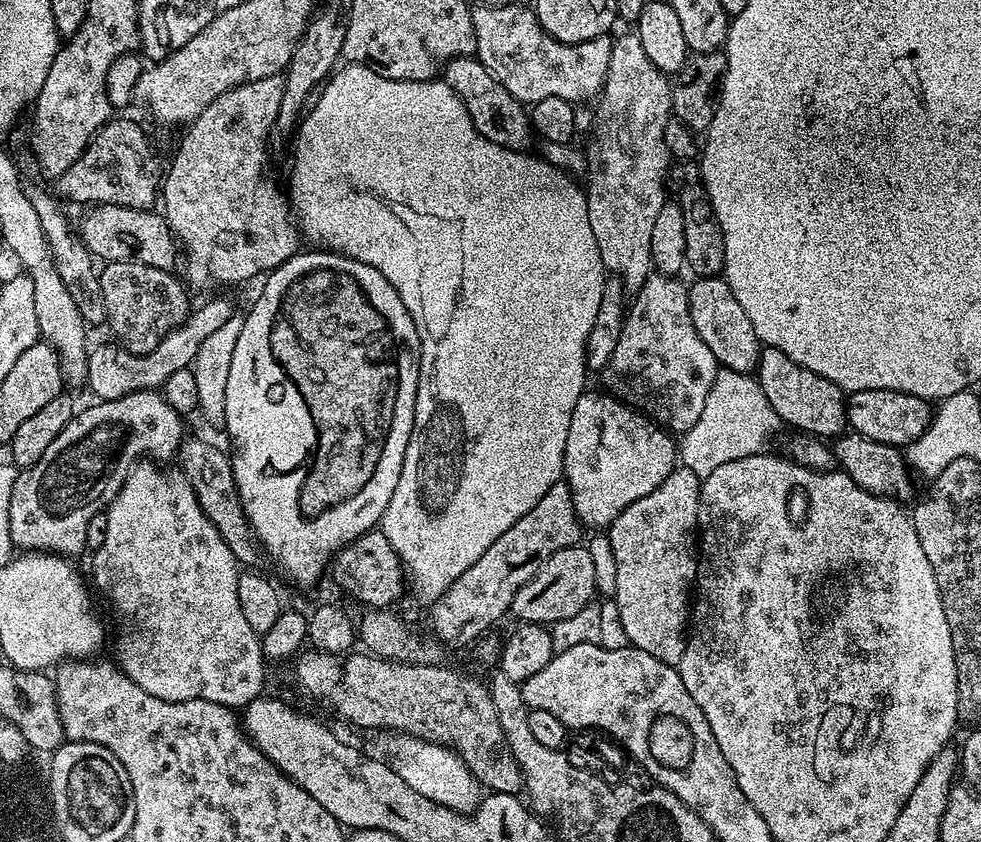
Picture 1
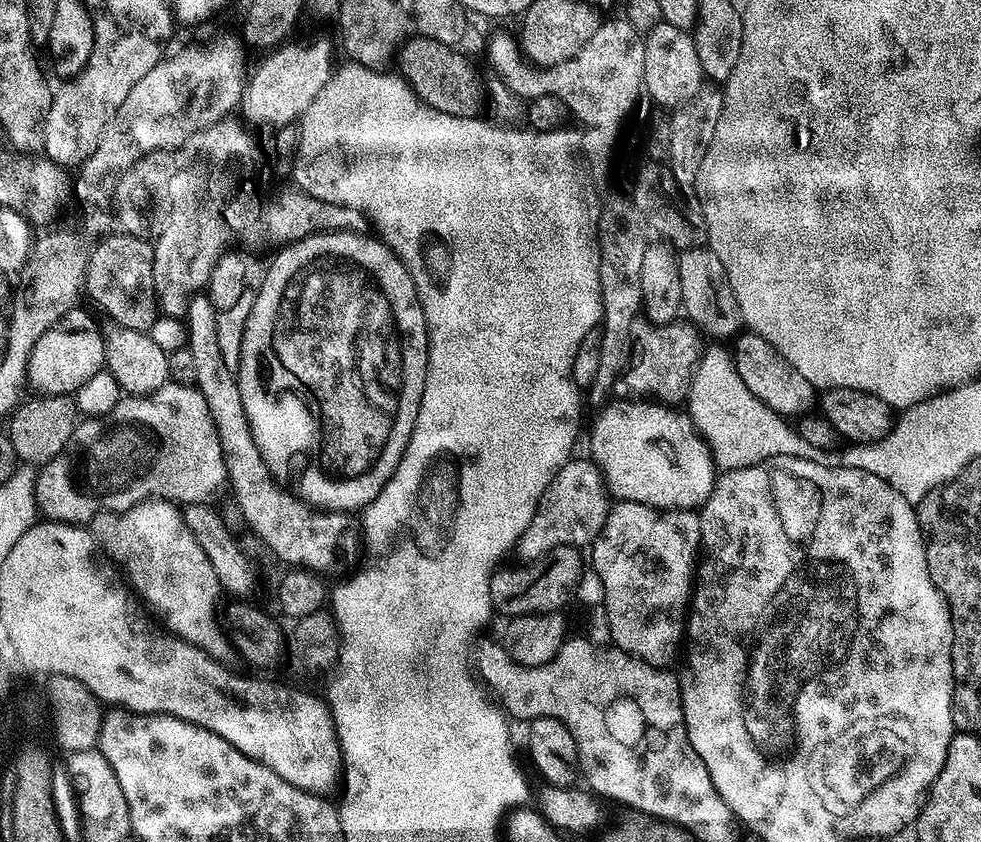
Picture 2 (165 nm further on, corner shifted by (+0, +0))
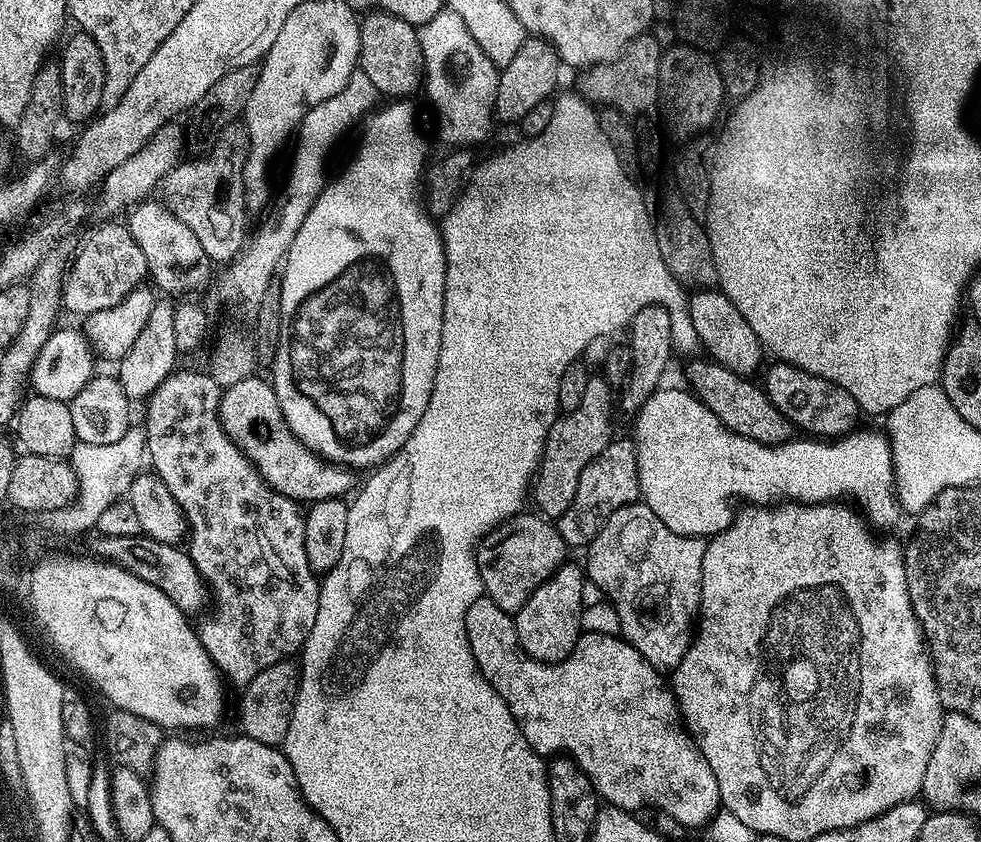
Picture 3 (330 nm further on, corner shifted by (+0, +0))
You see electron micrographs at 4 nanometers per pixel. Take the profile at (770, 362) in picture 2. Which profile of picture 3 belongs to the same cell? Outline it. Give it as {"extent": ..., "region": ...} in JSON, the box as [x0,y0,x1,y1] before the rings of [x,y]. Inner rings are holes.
{"extent":[688,290,766,378],"region":[[[696,290],[691,293],[688,309],[690,319],[694,321],[694,330],[698,330],[701,349],[705,353],[708,351],[707,355],[726,370],[745,378],[755,377],[755,372],[766,357],[766,349],[758,334],[750,330],[750,322],[738,314],[738,306],[734,306],[734,302],[730,302],[730,298],[726,298],[722,291]]]}

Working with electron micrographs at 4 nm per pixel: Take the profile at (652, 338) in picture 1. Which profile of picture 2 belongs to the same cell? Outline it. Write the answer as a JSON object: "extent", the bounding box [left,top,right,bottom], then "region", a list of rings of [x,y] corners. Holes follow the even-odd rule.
{"extent":[612,319,702,406],"region":[[[637,319],[630,340],[630,359],[621,375],[612,384],[612,392],[620,398],[651,398],[669,406],[676,406],[687,397],[692,375],[702,355],[699,333],[689,324],[673,322],[655,326]]]}

